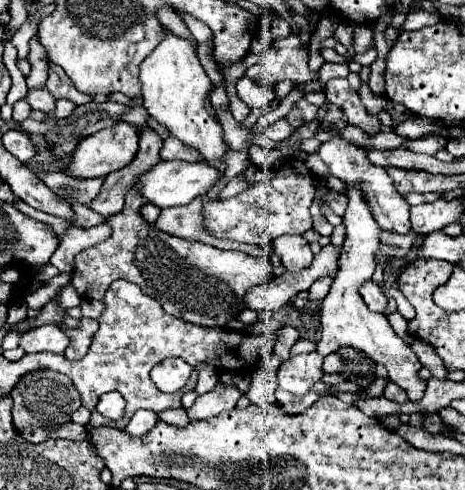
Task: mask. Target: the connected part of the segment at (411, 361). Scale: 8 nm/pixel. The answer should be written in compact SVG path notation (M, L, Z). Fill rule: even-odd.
M348 188L348 210L344 214L346 224L346 240L344 240L344 254L340 258L340 270L336 280L332 282L332 288L328 296L322 300L320 310L320 322L322 322L322 340L318 342L316 352L320 356L328 356L336 352L340 346L350 346L360 352L364 352L368 358L372 358L376 364L382 364L388 370L388 378L404 388L408 392L408 402L418 402L424 396L426 380L418 376L418 370L422 368L418 356L412 352L412 348L396 336L392 326L388 324L386 316L370 312L364 304L362 296L358 294L358 288L372 278L376 262L374 252L380 246L380 234L382 228L376 224L376 220L370 214L370 208L366 200L362 198L362 192L358 188Z

